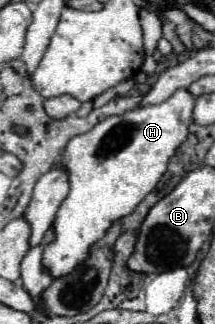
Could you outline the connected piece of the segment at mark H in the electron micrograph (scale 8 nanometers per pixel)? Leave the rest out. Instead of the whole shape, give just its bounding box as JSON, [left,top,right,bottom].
[42,89,194,277]

